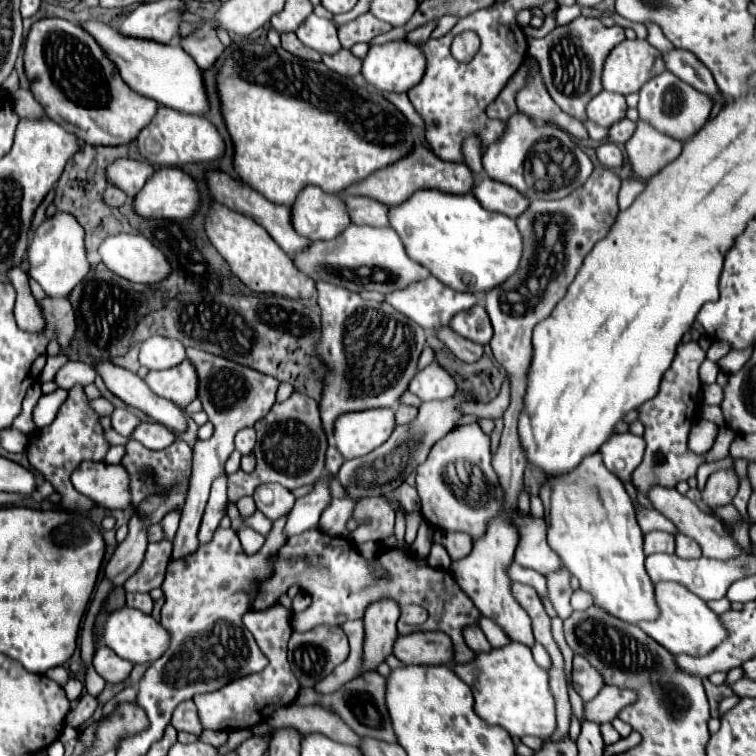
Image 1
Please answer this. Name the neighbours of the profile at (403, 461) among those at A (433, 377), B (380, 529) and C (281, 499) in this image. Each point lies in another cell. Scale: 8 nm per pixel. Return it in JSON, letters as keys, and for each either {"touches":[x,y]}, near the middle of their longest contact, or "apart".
{"A":{"touches":[440,400]},"B":{"touches":[371,497]},"C":"apart"}

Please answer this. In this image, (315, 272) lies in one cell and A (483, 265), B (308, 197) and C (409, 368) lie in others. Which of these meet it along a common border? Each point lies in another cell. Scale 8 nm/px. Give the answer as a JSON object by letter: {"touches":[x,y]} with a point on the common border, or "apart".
{"A":{"touches":[407,251]},"B":{"touches":[333,238]},"C":{"touches":[340,285]}}

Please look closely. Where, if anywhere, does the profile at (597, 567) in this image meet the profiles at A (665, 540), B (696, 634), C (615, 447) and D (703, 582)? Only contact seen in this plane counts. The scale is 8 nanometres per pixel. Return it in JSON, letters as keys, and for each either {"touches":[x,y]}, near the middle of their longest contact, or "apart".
{"A":{"touches":[643,546]},"B":{"touches":[657,606]},"C":{"touches":[608,468]},"D":{"touches":[647,571]}}

